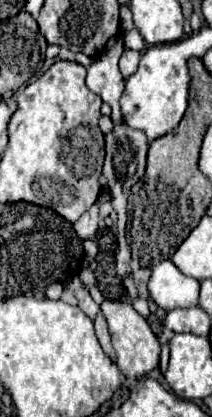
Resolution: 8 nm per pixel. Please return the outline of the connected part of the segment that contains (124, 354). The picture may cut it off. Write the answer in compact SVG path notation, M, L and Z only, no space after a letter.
M105 300L101 304L101 310L107 318L109 324L109 334L111 334L111 344L115 350L115 360L119 370L127 378L141 378L149 374L153 368L159 364L159 354L161 354L161 344L157 336L151 332L147 320L135 312L135 308L127 302L117 302L117 300Z

